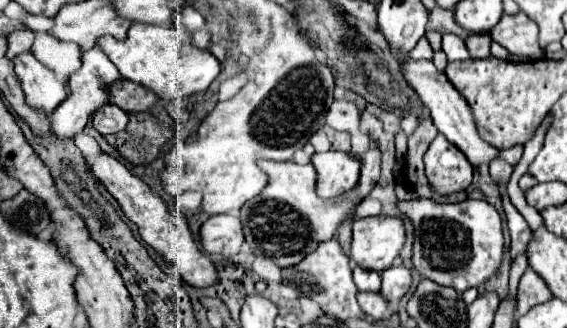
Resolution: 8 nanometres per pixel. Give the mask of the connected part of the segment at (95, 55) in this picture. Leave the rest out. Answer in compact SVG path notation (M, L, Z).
M90 48L84 52L82 56L82 68L76 70L70 78L68 78L68 86L70 86L70 96L50 114L52 116L52 132L58 138L70 138L76 136L78 132L84 130L88 118L94 114L94 110L98 110L100 106L104 106L108 102L108 86L116 80L120 80L120 72L116 70L116 66L110 62L110 58L100 50L100 48Z

